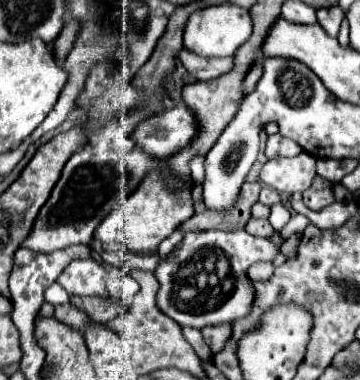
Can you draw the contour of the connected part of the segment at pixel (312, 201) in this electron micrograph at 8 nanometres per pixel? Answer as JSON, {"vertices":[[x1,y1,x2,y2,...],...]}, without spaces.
{"vertices":[[314,178,314,186,310,186,306,192,304,192,304,204,318,212,322,208,326,208,328,204,334,202,334,196,332,196,332,188,330,188,330,182,324,180,324,178]]}

